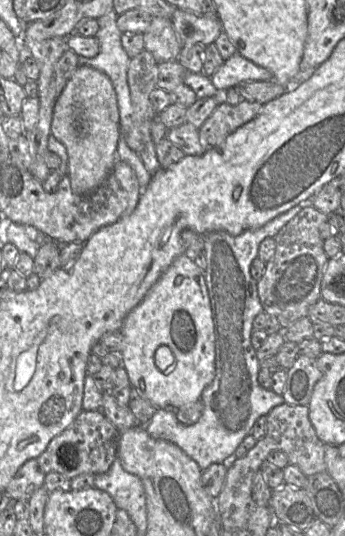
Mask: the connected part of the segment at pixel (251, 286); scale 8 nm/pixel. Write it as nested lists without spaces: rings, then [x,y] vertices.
[[[310,199],[302,201],[263,226],[246,230],[239,235],[231,235],[225,231],[212,231],[204,235],[207,258],[205,281],[214,322],[215,363],[214,378],[201,396],[203,412],[195,424],[183,425],[177,419],[175,410],[160,408],[146,424],[142,424],[152,437],[170,441],[180,447],[198,463],[203,471],[214,463],[222,463],[233,454],[243,439],[250,434],[259,417],[267,415],[275,406],[285,403],[282,395],[276,394],[271,389],[263,388],[258,382],[258,373],[261,367],[256,355],[257,350],[251,343],[251,334],[254,318],[263,311],[263,307],[258,296],[258,281],[251,276],[250,267],[258,256],[260,243],[267,237],[275,237],[291,219],[309,205],[311,205]]]

